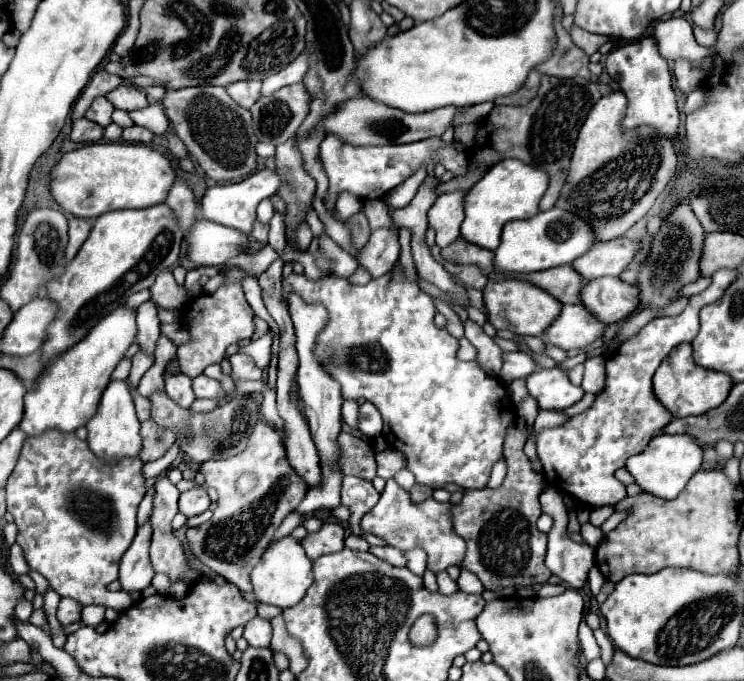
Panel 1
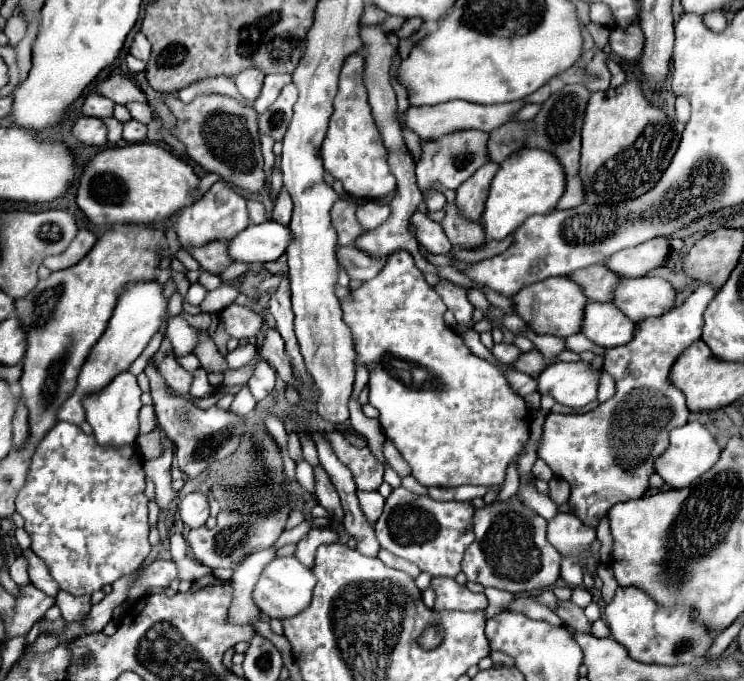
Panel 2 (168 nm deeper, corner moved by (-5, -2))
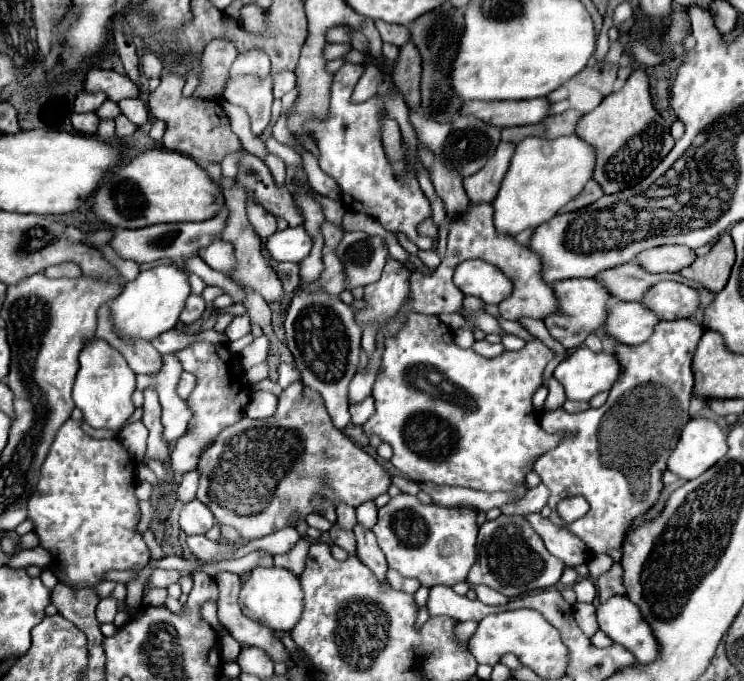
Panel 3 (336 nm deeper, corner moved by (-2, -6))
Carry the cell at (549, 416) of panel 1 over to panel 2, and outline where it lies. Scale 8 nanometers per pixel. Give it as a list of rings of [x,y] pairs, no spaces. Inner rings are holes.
[[[537,459],[535,465],[533,465],[533,475],[537,479],[543,479],[543,481],[551,481],[553,479],[553,471],[549,469],[549,465],[543,461],[543,459]]]

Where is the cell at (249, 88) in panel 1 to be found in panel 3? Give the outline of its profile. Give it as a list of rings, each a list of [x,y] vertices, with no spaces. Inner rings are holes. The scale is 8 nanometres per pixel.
[[[244,51],[236,57],[236,61],[232,63],[230,69],[230,77],[236,75],[258,75],[258,77],[266,77],[270,73],[270,59],[266,53],[262,51]]]

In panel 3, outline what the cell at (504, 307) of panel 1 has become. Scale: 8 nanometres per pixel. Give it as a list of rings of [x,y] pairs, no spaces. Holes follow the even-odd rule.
[[[564,279],[564,281],[554,283],[552,287],[560,301],[562,311],[558,315],[550,315],[548,319],[544,319],[546,329],[566,349],[574,349],[574,347],[582,345],[590,333],[598,331],[604,325],[612,295],[608,295],[608,291],[604,289],[600,279]]]

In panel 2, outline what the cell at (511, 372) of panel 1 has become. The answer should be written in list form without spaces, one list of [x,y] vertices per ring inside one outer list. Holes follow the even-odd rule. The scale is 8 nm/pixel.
[[[499,343],[493,347],[493,355],[501,361],[501,363],[507,363],[507,365],[513,365],[519,357],[521,357],[521,349],[517,349],[515,345],[509,345],[509,343]]]

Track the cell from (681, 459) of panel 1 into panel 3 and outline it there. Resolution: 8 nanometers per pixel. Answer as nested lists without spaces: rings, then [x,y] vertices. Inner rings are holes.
[[[690,419],[682,429],[680,441],[668,459],[668,469],[680,479],[700,477],[728,451],[726,433],[712,419]]]

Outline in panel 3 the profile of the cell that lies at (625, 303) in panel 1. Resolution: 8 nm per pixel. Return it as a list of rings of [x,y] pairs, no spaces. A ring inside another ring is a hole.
[[[678,281],[656,283],[654,287],[650,287],[642,303],[666,321],[692,317],[700,309],[698,291]]]

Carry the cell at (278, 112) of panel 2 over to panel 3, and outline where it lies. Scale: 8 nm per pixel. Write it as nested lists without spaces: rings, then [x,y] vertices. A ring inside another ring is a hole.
[[[280,71],[278,75],[270,75],[272,77],[272,85],[274,85],[274,97],[282,97],[286,91],[290,91],[296,85],[294,73],[290,71]]]

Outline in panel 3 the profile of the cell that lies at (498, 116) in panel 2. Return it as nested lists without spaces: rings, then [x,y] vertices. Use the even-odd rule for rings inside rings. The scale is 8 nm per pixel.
[[[546,97],[540,99],[524,99],[524,101],[470,101],[460,109],[462,115],[476,115],[478,119],[498,125],[532,125],[540,123],[550,115],[550,101]]]

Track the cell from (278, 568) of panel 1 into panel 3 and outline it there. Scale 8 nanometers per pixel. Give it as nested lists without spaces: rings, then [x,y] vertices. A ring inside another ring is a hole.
[[[254,567],[248,575],[248,581],[244,581],[244,585],[242,585],[242,591],[238,595],[238,605],[250,613],[246,617],[250,617],[252,621],[266,625],[268,629],[272,629],[276,633],[288,633],[300,621],[302,607],[304,607],[300,581],[294,573],[290,573],[286,569]]]

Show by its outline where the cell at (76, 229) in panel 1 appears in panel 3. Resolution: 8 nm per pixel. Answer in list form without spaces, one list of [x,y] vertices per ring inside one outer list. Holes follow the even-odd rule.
[[[60,263],[60,265],[54,265],[54,267],[48,267],[46,271],[46,277],[48,279],[60,279],[60,277],[68,277],[68,279],[76,279],[82,275],[80,267],[76,263]]]

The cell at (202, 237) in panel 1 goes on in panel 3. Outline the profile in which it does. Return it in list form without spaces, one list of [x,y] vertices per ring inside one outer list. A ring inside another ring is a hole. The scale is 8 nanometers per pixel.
[[[288,227],[284,231],[274,233],[266,241],[266,251],[276,259],[276,261],[292,261],[300,263],[310,255],[312,251],[312,237],[306,233],[304,227]]]

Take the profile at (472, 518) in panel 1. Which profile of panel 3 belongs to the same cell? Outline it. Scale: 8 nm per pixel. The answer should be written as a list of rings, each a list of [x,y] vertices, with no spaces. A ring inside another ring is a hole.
[[[500,515],[494,521],[486,521],[480,527],[478,541],[478,561],[470,569],[470,575],[466,579],[468,583],[488,585],[506,597],[516,597],[532,589],[546,589],[550,585],[556,585],[562,577],[564,563],[546,551],[540,535],[520,515]]]

